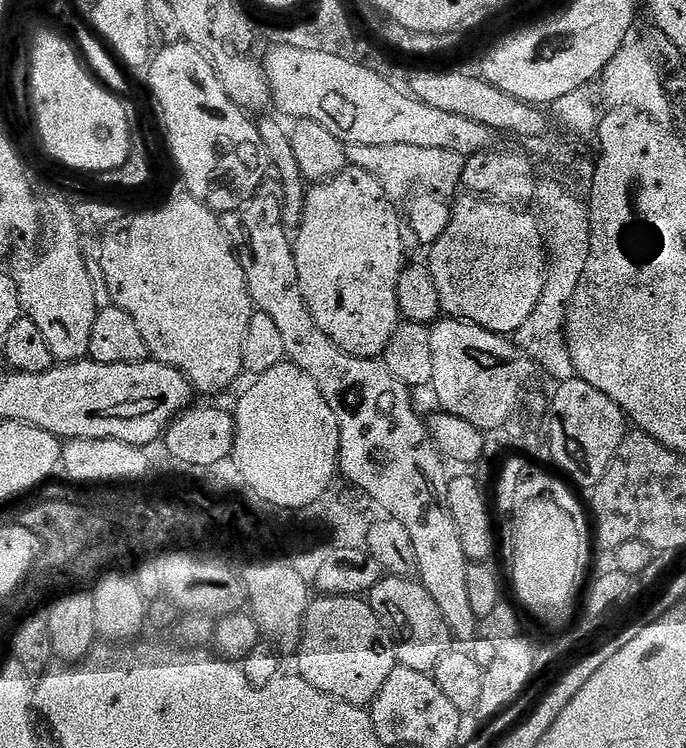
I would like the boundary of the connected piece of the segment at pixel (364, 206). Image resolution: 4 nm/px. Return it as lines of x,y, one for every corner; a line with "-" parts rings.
349,166
343,168
338,175
330,177
328,180
313,183
307,189
304,197
302,222
298,231
294,233
296,269
298,270
298,282
302,290
302,298
310,310
314,322
318,322
318,326
322,326
324,333
339,348
355,356
367,356
369,358
383,357
386,346
394,334
394,330
402,323
400,307
398,306
398,278
406,267
406,253
402,246
402,216
401,213
400,216
396,213
396,208
397,205
386,194
386,190
382,190
382,186
378,186
378,178
374,178
374,174
366,174
366,170

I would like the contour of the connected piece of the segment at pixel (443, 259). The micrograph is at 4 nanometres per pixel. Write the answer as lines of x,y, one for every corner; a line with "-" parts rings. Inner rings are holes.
464,194
464,197
462,197
460,201
455,201
455,203
452,204
450,226
446,226
446,234
442,234
442,238
438,238
438,242
434,242
430,245
429,252
432,253
426,257
426,263
430,270
430,274
434,274
434,286
438,286
440,311
445,317
453,320
469,320
471,324
477,324
486,330
501,334
519,333
526,326
526,322
530,322
530,314
534,314
534,306
538,306
538,298
542,298
544,283
548,280
548,262
546,259
545,229
542,227
541,221
537,219
535,215
532,217
530,213
524,211
528,210
525,210
520,206
489,200
475,194

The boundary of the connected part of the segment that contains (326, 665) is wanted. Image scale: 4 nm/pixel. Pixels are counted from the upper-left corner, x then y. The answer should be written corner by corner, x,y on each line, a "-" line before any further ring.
321,595
320,600
313,599
308,606
308,613
304,619
304,632
300,636
300,646
295,653
294,659
298,667
298,675
306,682
310,682
310,686
314,686
314,690
322,690
326,694
330,694
339,700
345,700
347,704
358,704
361,706
371,705
372,701
376,699
378,690
382,690
382,686
386,686
386,678
390,678
390,670
398,667
396,663
396,647
392,644
392,640
388,636
383,626
378,622
378,618
373,614
372,607
363,599
355,596
326,596

